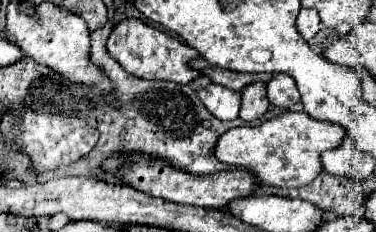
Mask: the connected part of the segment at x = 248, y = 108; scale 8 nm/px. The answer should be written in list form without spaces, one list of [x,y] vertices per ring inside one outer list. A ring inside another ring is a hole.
[[[255,82],[241,90],[241,112],[239,118],[255,120],[263,116],[269,108],[269,100],[265,96],[265,82]]]

